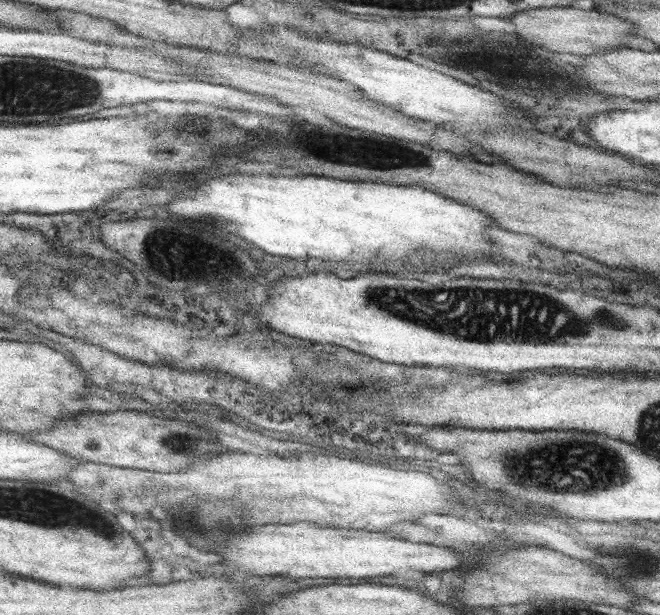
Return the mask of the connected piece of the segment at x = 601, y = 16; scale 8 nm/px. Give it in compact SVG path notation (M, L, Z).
M538 8L538 10L525 10L524 12L515 12L512 16L505 16L505 18L510 18L512 22L516 25L516 34L518 38L524 38L524 40L528 40L528 42L532 42L532 44L542 44L544 48L548 48L548 50L552 50L552 52L568 52L568 54L579 54L583 56L588 56L592 54L600 54L602 52L608 52L609 50L614 50L615 48L622 48L625 46L625 42L623 41L627 36L636 35L637 26L626 19L620 18L612 13L607 12L598 12L596 10L580 10L580 8Z

